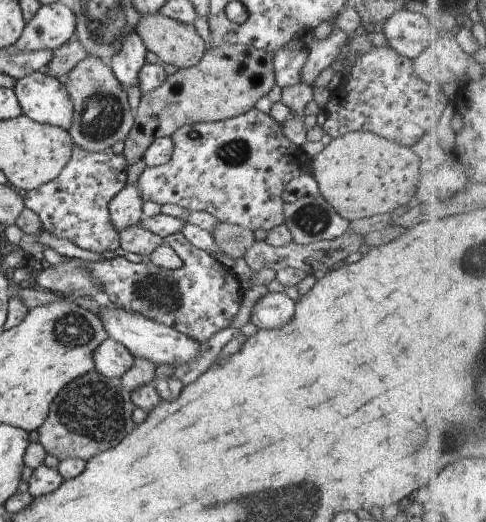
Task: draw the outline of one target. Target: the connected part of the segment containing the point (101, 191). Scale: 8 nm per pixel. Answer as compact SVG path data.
M74 145L70 161L60 175L46 185L28 191L27 196L23 198L25 208L32 209L38 215L43 229L58 239L68 239L76 247L100 254L105 251L114 252L120 247L119 232L112 227L108 205L126 187L129 166L130 163L126 163L123 153L116 154L112 149L90 153L90 151Z

